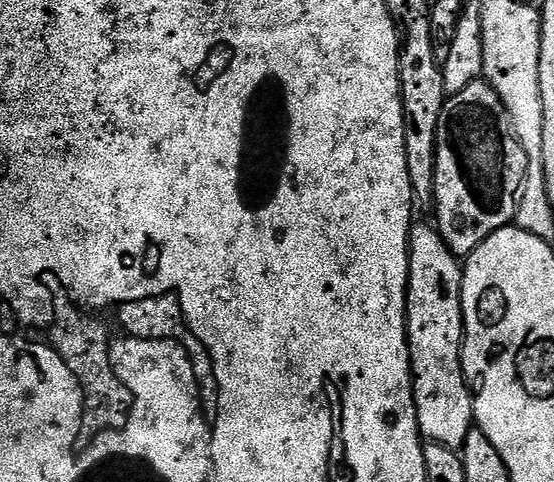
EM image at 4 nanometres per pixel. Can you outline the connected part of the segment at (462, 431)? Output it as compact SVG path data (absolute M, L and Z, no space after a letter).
M418 221L409 230L409 283L405 297L405 328L409 331L409 359L413 369L413 399L417 423L425 442L461 451L467 436L475 429L473 395L461 367L461 347L465 336L465 317L461 311L462 263L447 248L436 225Z

